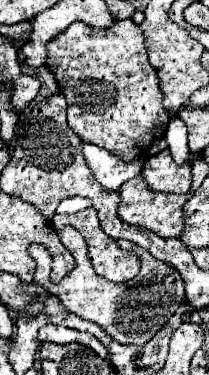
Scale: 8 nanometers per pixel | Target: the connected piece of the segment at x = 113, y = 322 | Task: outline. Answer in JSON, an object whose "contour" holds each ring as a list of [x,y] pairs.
{"contour":[[[62,228],[58,230],[58,236],[76,258],[76,268],[68,276],[64,276],[58,286],[46,284],[46,292],[56,294],[68,312],[96,322],[118,344],[144,346],[184,302],[184,282],[180,278],[180,272],[164,262],[158,262],[150,252],[140,252],[142,270],[138,274],[138,288],[130,288],[126,284],[112,284],[94,272],[84,238],[76,228]]]}

